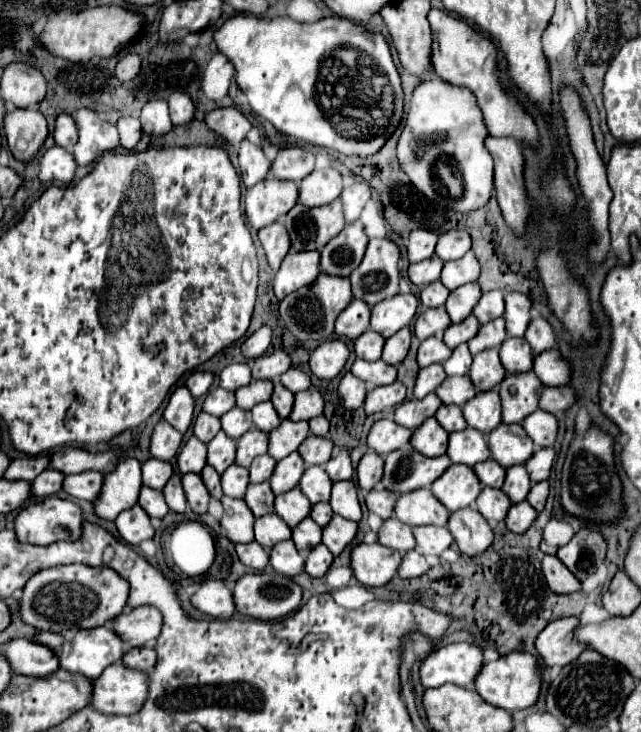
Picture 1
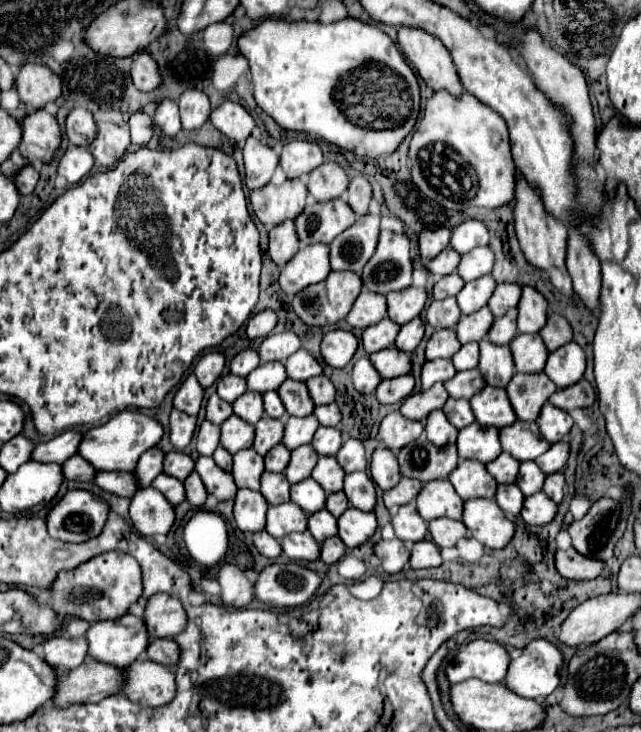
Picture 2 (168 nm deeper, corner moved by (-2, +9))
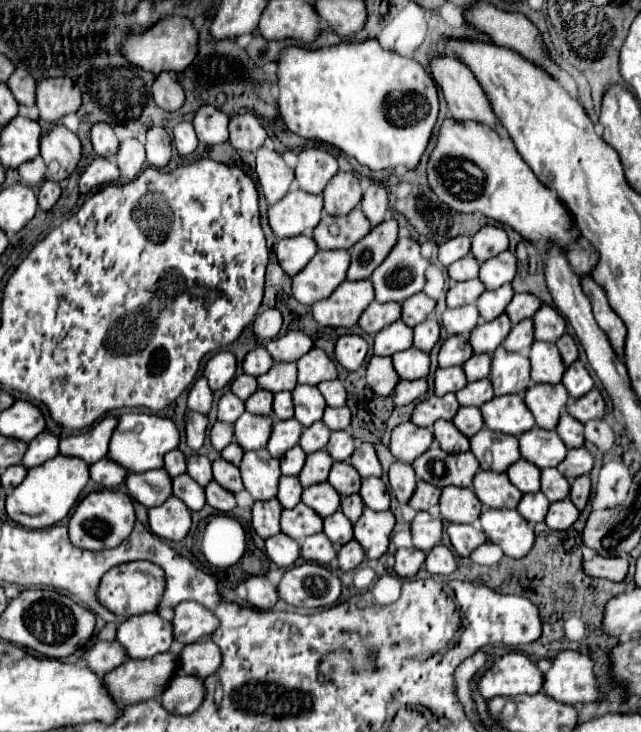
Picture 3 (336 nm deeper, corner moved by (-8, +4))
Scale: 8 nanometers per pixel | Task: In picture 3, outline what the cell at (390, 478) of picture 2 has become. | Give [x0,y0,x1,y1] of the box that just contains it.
[389,461,415,505]

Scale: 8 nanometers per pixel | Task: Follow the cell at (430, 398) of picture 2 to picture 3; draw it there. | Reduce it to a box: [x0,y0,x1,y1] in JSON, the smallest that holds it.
[411,393,459,427]

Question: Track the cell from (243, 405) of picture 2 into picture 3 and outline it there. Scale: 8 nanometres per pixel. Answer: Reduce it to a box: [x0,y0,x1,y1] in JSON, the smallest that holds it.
[245,389,273,415]

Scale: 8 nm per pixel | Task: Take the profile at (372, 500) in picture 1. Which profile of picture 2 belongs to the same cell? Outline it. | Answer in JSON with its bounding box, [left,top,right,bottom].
[383,478,423,508]

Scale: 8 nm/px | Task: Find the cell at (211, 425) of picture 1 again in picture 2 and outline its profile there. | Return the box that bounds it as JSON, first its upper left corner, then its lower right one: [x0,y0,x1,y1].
[207,394,233,424]

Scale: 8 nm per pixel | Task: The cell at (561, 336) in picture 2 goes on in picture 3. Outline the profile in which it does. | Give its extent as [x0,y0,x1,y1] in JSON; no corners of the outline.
[555,335,579,365]

